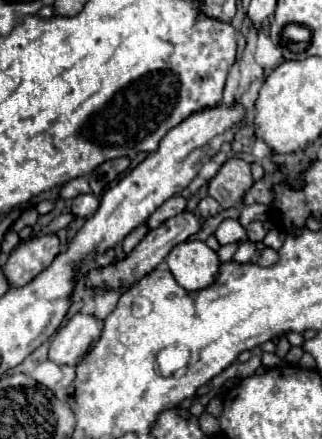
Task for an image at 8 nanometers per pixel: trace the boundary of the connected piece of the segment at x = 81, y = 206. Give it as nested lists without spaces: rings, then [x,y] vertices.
[[[92,193],[90,195],[78,195],[72,199],[72,213],[76,217],[88,219],[96,209],[98,209],[98,199]]]

